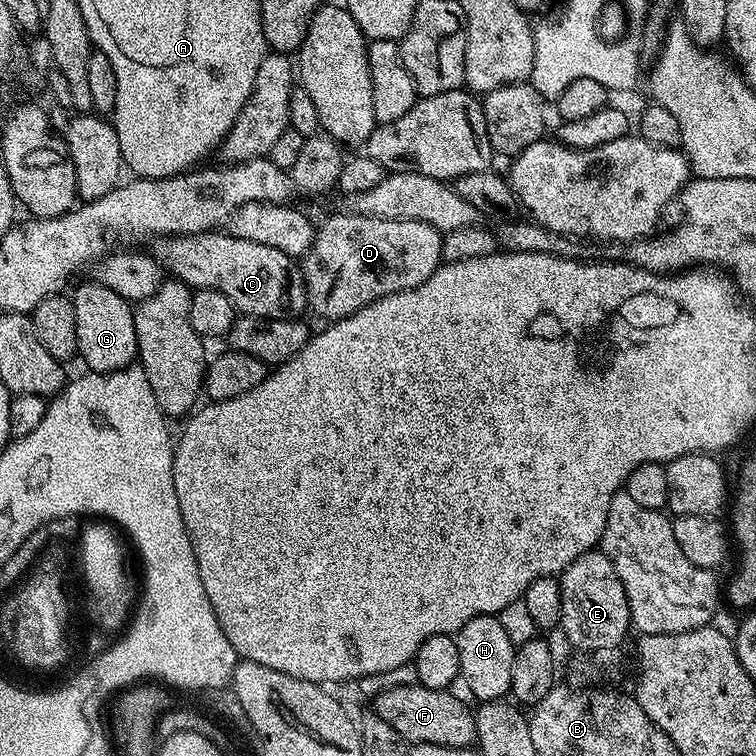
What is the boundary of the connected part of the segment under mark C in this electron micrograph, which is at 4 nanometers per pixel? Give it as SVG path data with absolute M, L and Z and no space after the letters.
M224 230L189 236L161 236L153 239L151 244L151 256L169 277L180 280L193 290L209 288L226 294L237 313L263 320L282 320L299 317L300 311L308 308L308 287L304 284L301 265L293 257L282 254L282 250L274 250L274 246L262 246L262 242L250 242L250 238L238 238Z

